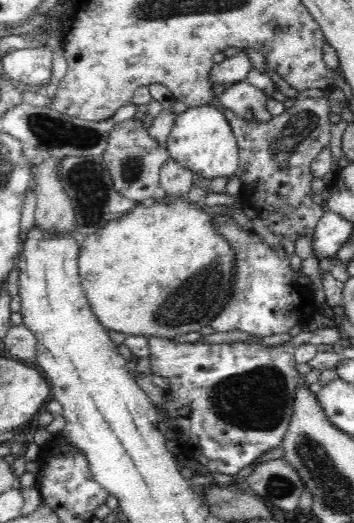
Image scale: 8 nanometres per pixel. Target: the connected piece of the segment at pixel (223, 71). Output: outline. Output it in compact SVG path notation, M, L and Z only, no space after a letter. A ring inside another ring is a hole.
M240 48L236 55L212 66L209 80L212 85L222 85L226 89L230 85L244 80L251 67L251 61L246 55L245 48Z

